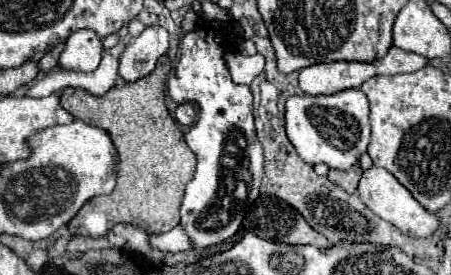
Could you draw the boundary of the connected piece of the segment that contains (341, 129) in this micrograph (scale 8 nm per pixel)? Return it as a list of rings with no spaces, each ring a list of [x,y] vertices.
[[[357,88],[329,96],[291,96],[287,100],[285,130],[297,154],[307,164],[323,162],[335,170],[349,170],[367,152],[371,138],[367,96]]]

